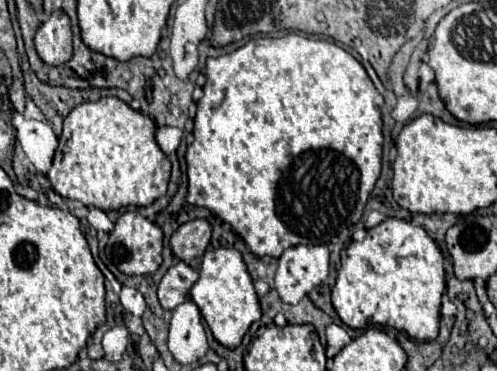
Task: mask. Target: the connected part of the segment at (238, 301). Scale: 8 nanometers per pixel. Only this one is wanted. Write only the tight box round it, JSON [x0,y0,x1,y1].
[191,247,261,349]

